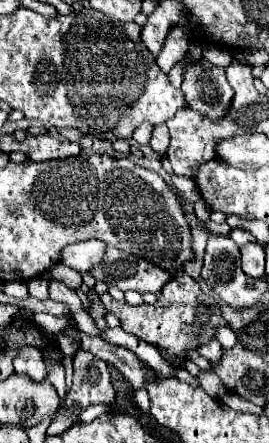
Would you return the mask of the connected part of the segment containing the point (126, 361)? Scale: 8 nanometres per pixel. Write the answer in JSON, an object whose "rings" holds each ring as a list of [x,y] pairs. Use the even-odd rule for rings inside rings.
{"rings":[[[64,329],[68,335],[72,335],[74,339],[78,339],[80,343],[80,349],[84,351],[90,351],[92,355],[112,363],[130,383],[132,387],[138,391],[138,389],[144,389],[144,373],[142,373],[142,367],[144,367],[144,361],[134,355],[132,351],[124,349],[124,347],[116,347],[116,345],[110,345],[106,341],[102,341],[100,337],[90,337],[82,331],[74,331],[74,329]]]}

